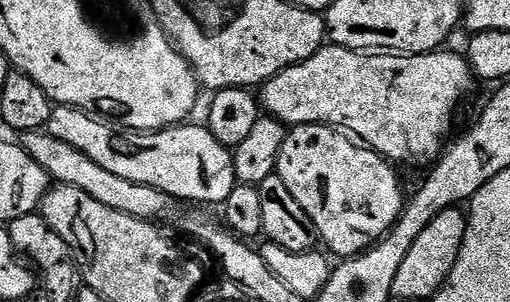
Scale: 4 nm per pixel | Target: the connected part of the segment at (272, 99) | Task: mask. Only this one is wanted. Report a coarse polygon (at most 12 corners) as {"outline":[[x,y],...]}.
{"outline":[[326,44],[260,90],[290,128],[434,160],[476,77],[461,53]]}

